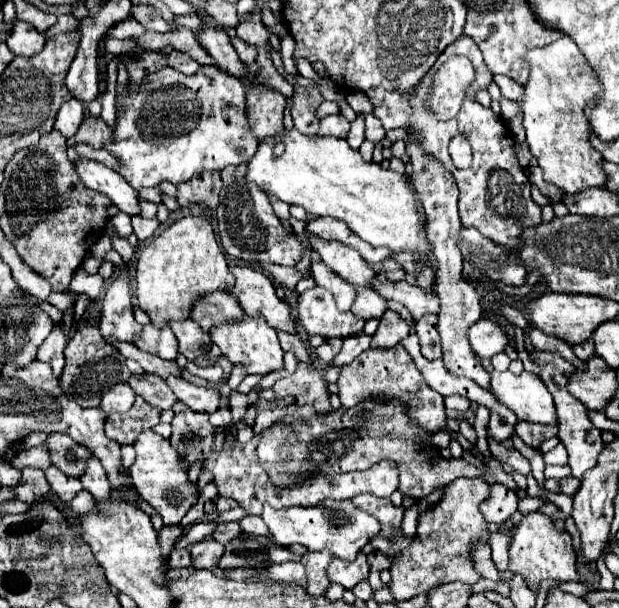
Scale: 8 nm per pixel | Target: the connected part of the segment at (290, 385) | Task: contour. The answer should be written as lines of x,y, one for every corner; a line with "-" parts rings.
299,365
291,377
279,379
273,385
273,391
277,401
291,395
295,397
295,405
313,405
315,411
321,415
329,415
331,411
329,391
323,383
323,377
307,365

